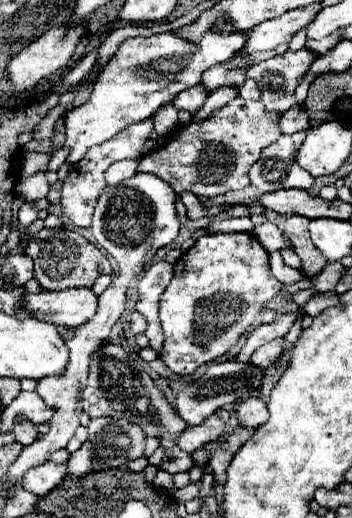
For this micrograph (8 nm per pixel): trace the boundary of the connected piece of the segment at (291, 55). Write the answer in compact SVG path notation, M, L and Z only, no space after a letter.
M302 48L298 52L284 52L270 60L258 62L248 70L248 78L254 78L262 90L262 104L268 112L284 114L292 104L296 80L308 70L316 56Z

